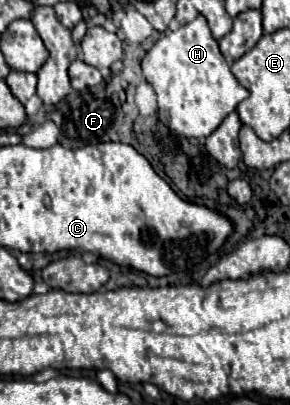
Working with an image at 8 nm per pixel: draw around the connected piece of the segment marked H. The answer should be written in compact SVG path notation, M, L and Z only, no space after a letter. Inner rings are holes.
M196 17L176 31L164 33L152 49L146 51L142 73L158 95L158 119L184 137L208 137L208 133L248 97L248 91L236 81L224 61L204 17Z

